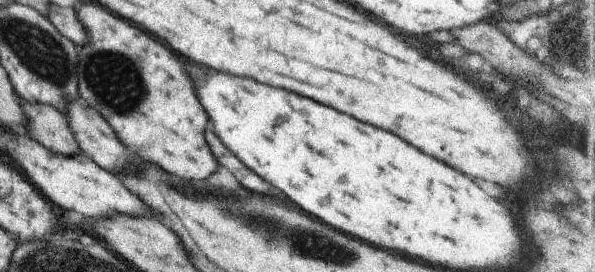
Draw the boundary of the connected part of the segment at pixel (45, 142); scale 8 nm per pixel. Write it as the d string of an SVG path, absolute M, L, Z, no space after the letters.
M21 98L20 105L28 119L27 133L37 142L60 155L81 152L68 120L58 108L49 103L32 103Z

